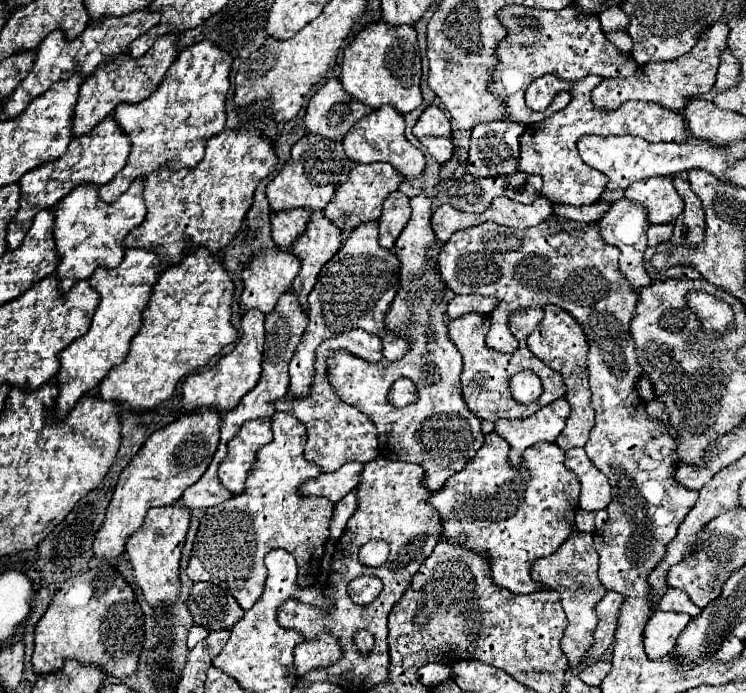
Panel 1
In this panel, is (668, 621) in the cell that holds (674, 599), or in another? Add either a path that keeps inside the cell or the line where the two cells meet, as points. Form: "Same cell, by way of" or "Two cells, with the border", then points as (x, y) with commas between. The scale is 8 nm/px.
Two cells, with the border (658, 609), (662, 611), (685, 613), (688, 614), (692, 619)

